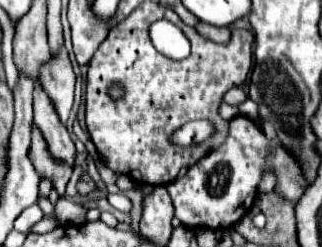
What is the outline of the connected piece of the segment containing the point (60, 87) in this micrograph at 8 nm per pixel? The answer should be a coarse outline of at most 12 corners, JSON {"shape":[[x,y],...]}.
{"shape":[[64,47],[40,65],[40,81],[66,123],[76,77]]}

